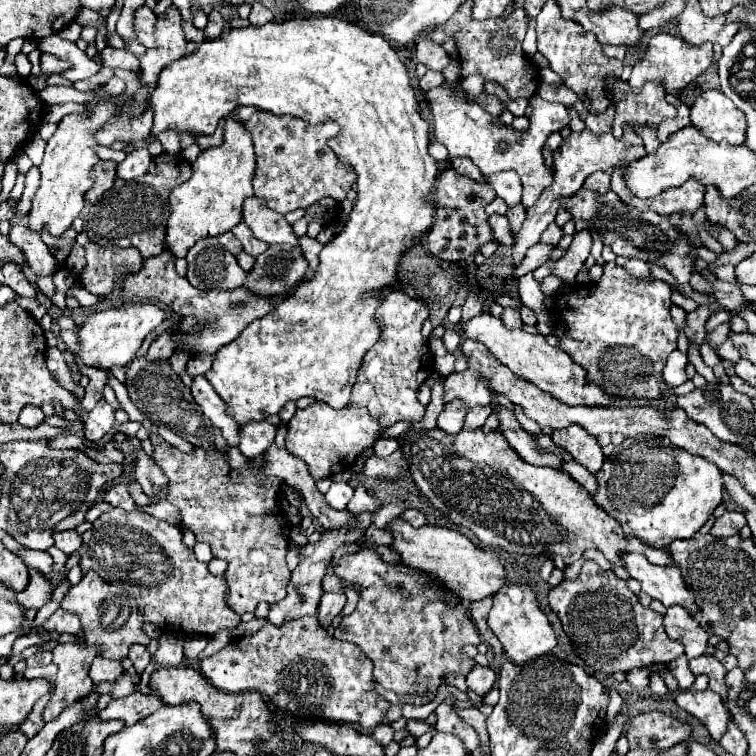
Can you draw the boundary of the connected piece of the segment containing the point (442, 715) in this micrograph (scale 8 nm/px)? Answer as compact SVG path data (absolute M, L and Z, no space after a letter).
M444 701L444 703L440 703L440 705L436 707L436 715L438 715L438 721L436 721L436 725L434 725L436 731L458 735L458 737L464 741L464 745L466 745L466 749L468 749L470 753L480 745L478 733L476 733L464 719L460 719L460 717L456 715L456 711L452 709L452 705L450 705L448 701Z

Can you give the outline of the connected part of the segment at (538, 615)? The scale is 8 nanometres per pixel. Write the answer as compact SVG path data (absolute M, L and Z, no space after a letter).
M506 583L498 593L494 593L494 605L488 613L488 625L500 639L504 653L514 663L524 663L548 653L556 645L554 629L548 617L542 613L536 593L526 583Z

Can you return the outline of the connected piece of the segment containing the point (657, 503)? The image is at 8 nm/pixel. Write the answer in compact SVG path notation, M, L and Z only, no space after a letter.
M664 437L624 439L624 443L616 445L612 455L604 459L602 469L596 473L596 479L600 487L594 501L622 525L626 537L638 537L646 545L656 549L664 549L676 539L694 537L700 531L700 527L708 521L708 517L714 513L714 509L722 503L724 491L722 471L714 463L708 463L708 459L696 457L672 445Z

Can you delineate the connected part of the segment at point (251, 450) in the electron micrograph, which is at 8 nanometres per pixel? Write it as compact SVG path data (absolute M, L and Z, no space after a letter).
M268 421L264 423L248 423L248 427L240 427L240 445L238 449L246 457L258 457L262 455L270 443L274 441L276 427Z

